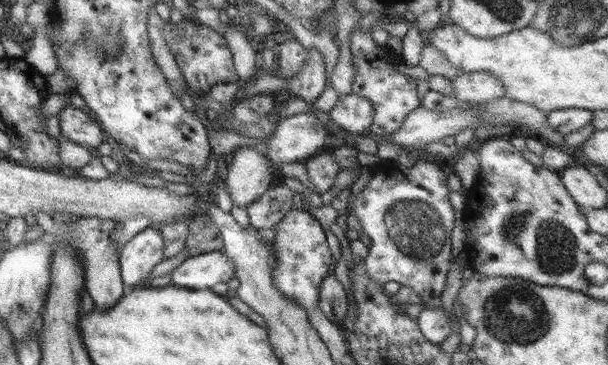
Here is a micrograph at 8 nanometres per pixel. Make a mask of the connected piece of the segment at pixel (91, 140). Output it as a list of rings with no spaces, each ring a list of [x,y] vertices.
[[[68,105],[58,115],[63,138],[88,149],[97,149],[102,142],[106,142],[100,125],[82,109]]]

